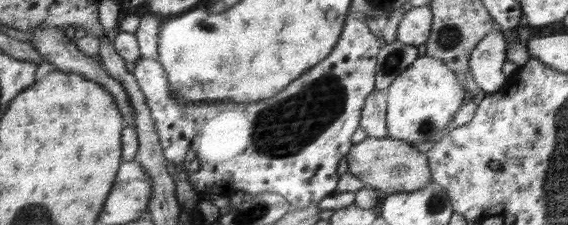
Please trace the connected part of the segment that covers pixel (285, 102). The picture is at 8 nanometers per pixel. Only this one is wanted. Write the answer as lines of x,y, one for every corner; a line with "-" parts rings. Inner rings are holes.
351,17
346,22
346,28
343,29
343,34
339,37
338,44
335,45
335,53
330,53
326,57
327,61
323,61
323,65
315,65
315,69
310,69
308,72
303,73
302,77
298,80
293,80
282,92
277,93
273,97
268,97
261,101
242,101
241,103
196,103
196,101
178,101
177,97
173,96
173,90
169,82
169,75
167,75
166,67
162,63
157,62
151,58
142,58
137,61
135,69
133,69
133,76
135,77
136,84
139,85
146,97
147,104
151,109
151,114
155,121
155,126
158,130
159,137
161,137
161,145
164,149
166,161
171,161
181,167
186,160
187,152
193,151
197,154
198,160
201,162
201,169
199,172
188,174
188,181
193,186
193,189
199,193
231,196
235,191
244,191
249,195
257,195
258,193
265,193
266,191
274,191
282,195
291,205
292,208
305,209
315,203
319,203
329,193
338,189
337,181
337,165
343,159
343,155
347,155
347,151
351,148
351,137
357,131
359,123
359,115
362,115
361,109
364,109
366,97
373,92
373,77
375,77
375,59
377,54
386,45
383,37
375,37
369,27
365,25
365,19

